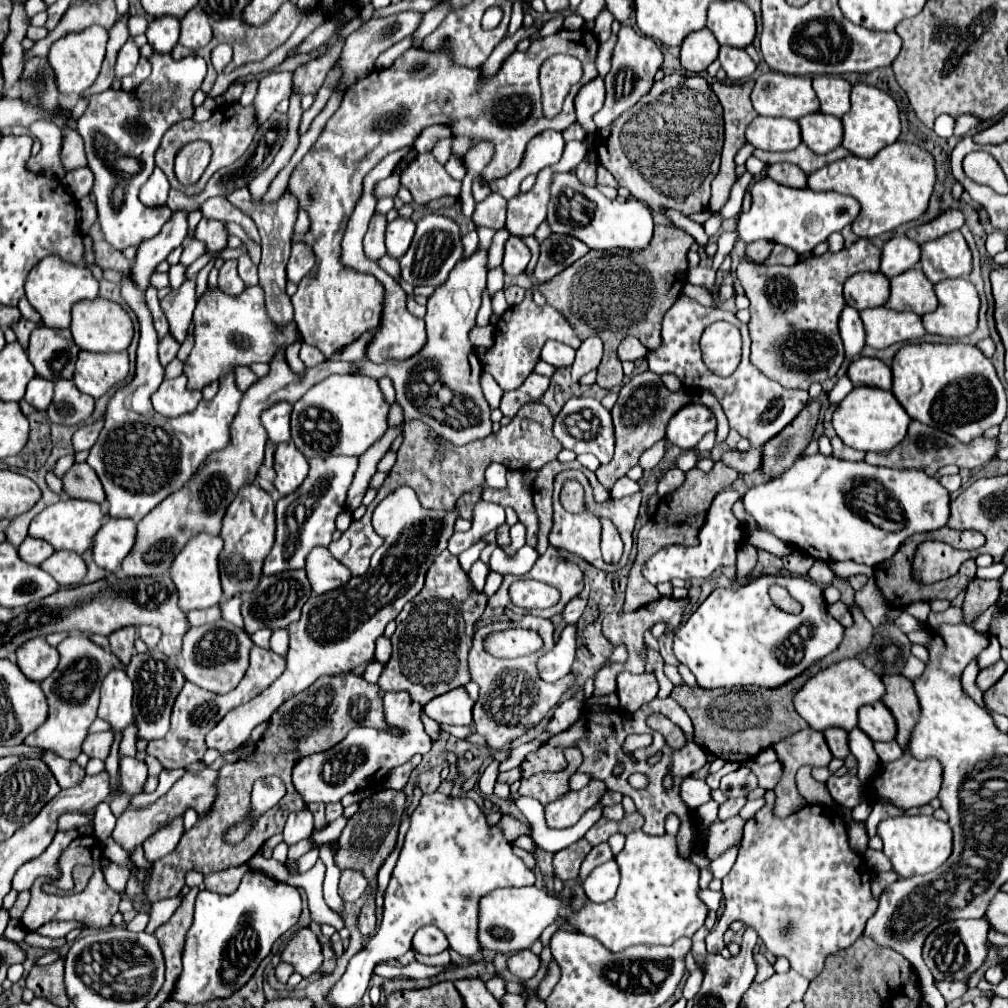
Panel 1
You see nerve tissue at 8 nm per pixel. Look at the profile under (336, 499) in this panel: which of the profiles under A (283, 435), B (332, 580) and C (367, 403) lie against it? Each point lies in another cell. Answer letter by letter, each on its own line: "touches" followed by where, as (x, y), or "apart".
A: apart
B: touches (311, 551)
C: touches (333, 454)

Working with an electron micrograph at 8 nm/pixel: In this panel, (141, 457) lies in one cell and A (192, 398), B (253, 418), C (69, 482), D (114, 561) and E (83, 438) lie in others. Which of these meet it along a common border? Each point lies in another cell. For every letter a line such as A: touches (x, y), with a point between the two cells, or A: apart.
A: touches (164, 415)
B: touches (201, 463)
C: touches (98, 479)
D: touches (123, 517)
E: touches (98, 435)

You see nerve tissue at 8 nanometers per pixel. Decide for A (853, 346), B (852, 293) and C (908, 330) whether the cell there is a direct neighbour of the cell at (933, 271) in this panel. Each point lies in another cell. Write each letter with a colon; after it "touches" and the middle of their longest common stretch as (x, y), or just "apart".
A: apart
B: apart
C: apart

